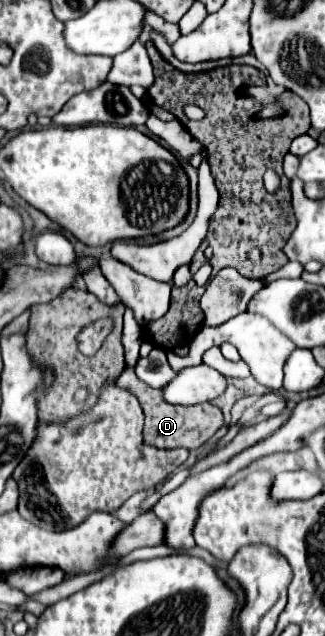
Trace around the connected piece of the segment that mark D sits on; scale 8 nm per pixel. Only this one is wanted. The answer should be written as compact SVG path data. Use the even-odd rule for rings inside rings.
M125 367L117 383L123 383L125 389L131 389L135 397L139 399L143 413L145 413L145 429L143 429L143 441L145 445L157 447L157 449L175 449L175 447L185 447L185 449L197 449L205 445L215 431L223 425L223 413L211 405L211 403L201 403L201 405L171 405L163 399L161 389L153 389L147 383L143 383L135 375L135 367Z

